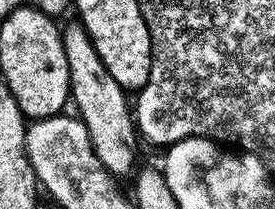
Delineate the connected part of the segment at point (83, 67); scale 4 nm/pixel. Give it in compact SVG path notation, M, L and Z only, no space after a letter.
M75 23L68 26L66 24L62 30L63 49L70 71L70 100L73 105L76 103L75 111L86 126L90 142L104 169L117 178L123 178L128 171L133 171L132 163L136 160L138 129L134 123L134 112L130 107L130 100L124 97L127 96L125 89L106 70L83 23Z

